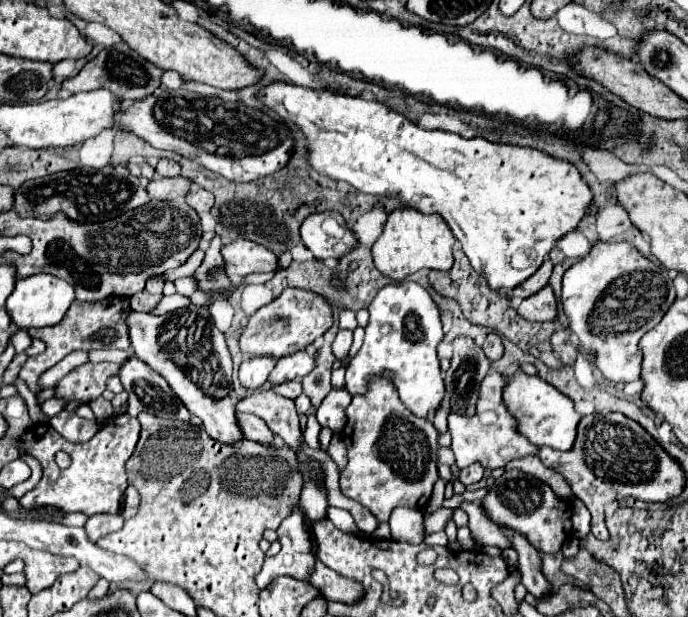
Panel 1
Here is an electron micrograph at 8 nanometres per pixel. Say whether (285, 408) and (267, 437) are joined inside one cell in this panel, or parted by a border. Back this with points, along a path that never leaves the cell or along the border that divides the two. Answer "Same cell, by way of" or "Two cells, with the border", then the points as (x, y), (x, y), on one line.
Two cells, with the border (236, 410), (253, 414), (263, 419), (276, 437)

